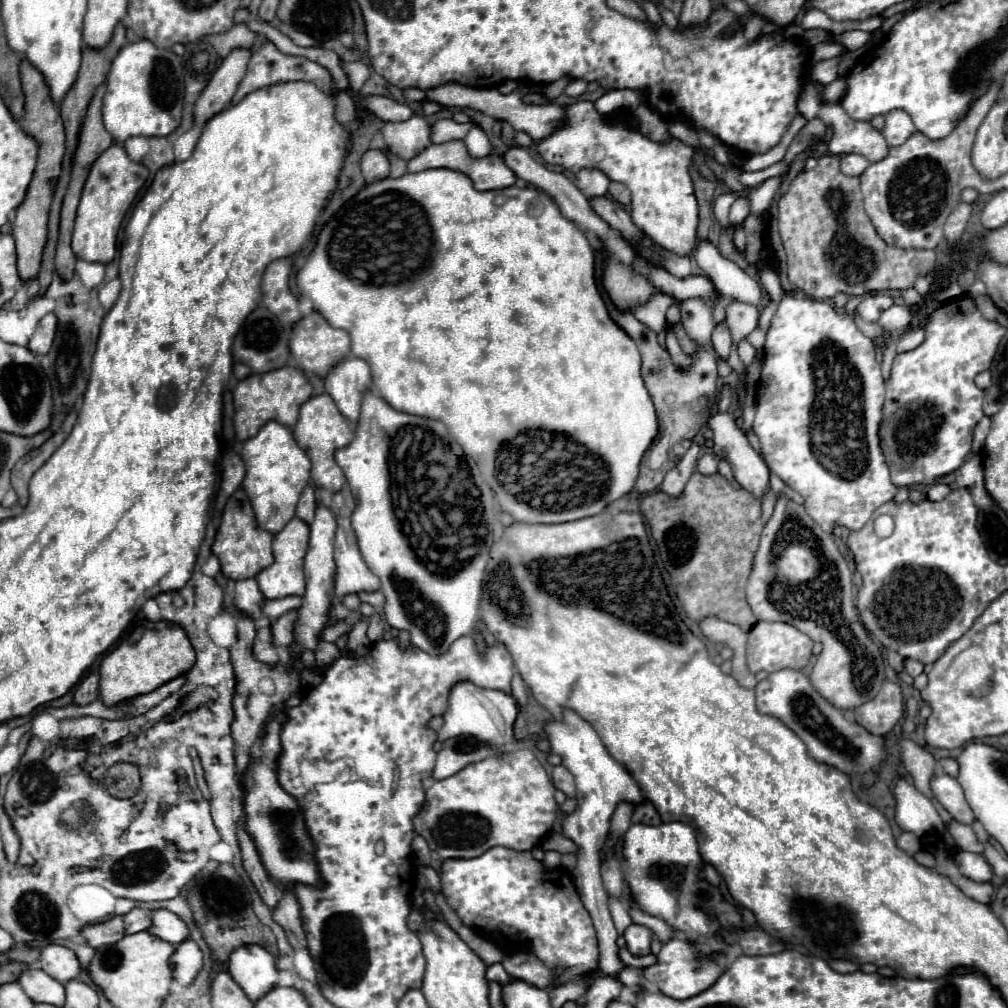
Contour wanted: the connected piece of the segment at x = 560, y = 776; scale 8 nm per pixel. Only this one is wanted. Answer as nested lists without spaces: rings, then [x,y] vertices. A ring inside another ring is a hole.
[[[554,766],[554,772],[552,772],[552,780],[554,780],[554,786],[558,790],[562,790],[566,796],[574,796],[576,794],[576,786],[574,786],[574,776],[570,774],[570,770],[566,766]]]

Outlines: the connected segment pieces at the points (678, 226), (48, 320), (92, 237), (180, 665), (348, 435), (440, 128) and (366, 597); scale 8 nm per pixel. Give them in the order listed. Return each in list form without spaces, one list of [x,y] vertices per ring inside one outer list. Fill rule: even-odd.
[[[588,100],[564,106],[564,112],[566,122],[538,142],[538,154],[548,164],[568,168],[572,174],[582,168],[596,168],[610,180],[626,184],[632,192],[630,216],[634,224],[662,248],[690,256],[698,228],[698,204],[690,176],[694,148],[678,138],[654,142],[630,124],[616,124],[610,116],[600,114]]]
[[[46,314],[40,322],[38,322],[38,328],[28,344],[28,348],[36,354],[46,354],[54,342],[54,336],[56,336],[56,326],[58,326],[58,318],[54,314]]]
[[[112,144],[98,160],[92,164],[88,180],[82,190],[82,200],[78,206],[72,234],[72,250],[76,258],[86,262],[102,262],[108,264],[116,256],[116,236],[120,224],[132,206],[138,190],[144,186],[148,178],[148,170],[142,164],[136,164],[128,158],[122,146]],[[140,166],[140,174],[138,174]],[[140,178],[140,184],[138,184]]]
[[[164,620],[140,622],[104,656],[100,664],[100,700],[106,706],[116,706],[122,700],[148,694],[164,682],[186,674],[194,666],[194,660],[194,648],[182,628]]]
[[[328,394],[312,396],[306,404],[302,404],[300,418],[298,418],[296,426],[292,428],[292,432],[294,432],[294,438],[296,438],[298,446],[312,460],[312,482],[320,488],[330,490],[330,492],[338,492],[344,486],[346,478],[344,478],[342,468],[334,460],[334,450],[344,448],[346,444],[350,444],[350,440],[354,438],[354,432],[350,428],[350,422],[338,412],[334,400]]]
[[[436,120],[436,122],[432,122],[430,138],[434,144],[444,144],[450,140],[462,140],[472,126],[474,126],[474,122],[458,124],[454,120]]]
[[[376,590],[376,592],[360,592],[358,596],[360,596],[362,602],[368,602],[368,604],[372,604],[376,608],[382,608],[382,604],[384,604],[384,596],[382,596],[380,590]]]

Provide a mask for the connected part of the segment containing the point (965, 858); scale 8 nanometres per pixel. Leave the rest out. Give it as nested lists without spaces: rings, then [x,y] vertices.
[[[958,850],[958,852],[954,854],[954,860],[956,860],[960,872],[962,872],[966,878],[976,880],[976,882],[990,882],[990,878],[992,878],[992,868],[990,868],[990,864],[984,860],[982,854]]]

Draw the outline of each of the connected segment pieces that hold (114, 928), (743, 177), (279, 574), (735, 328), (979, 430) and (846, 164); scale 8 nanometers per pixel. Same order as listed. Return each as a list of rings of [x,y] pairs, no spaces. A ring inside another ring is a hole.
[[[114,916],[106,922],[100,924],[90,924],[84,926],[80,930],[80,936],[92,946],[92,948],[100,948],[100,946],[108,946],[118,942],[124,936],[124,924],[122,924],[122,916]]]
[[[778,162],[778,164],[774,164],[774,166],[766,168],[766,170],[758,170],[758,172],[744,172],[744,170],[740,170],[738,180],[740,180],[744,186],[752,188],[752,186],[758,186],[758,184],[762,184],[764,180],[768,180],[768,178],[772,178],[772,176],[778,176],[782,170],[784,170],[784,164],[782,164],[782,162]]]
[[[292,518],[284,530],[280,530],[278,534],[274,534],[272,540],[272,550],[274,550],[274,564],[264,568],[256,580],[258,586],[264,594],[266,600],[274,600],[274,598],[286,598],[286,596],[302,596],[304,594],[304,572],[302,572],[302,564],[304,564],[304,556],[308,550],[308,538],[310,538],[310,528],[304,520],[300,518]]]
[[[736,300],[726,308],[726,314],[728,314],[728,326],[732,332],[732,340],[738,344],[752,330],[756,330],[756,320],[758,320],[756,314],[760,314],[760,312],[752,304],[742,304]]]
[[[984,416],[978,424],[976,424],[976,430],[974,430],[974,444],[972,444],[972,450],[974,452],[980,452],[982,450],[982,444],[986,440],[986,432],[990,428],[990,418]]]
[[[846,154],[842,156],[842,162],[840,162],[840,170],[846,174],[846,176],[860,176],[866,168],[868,168],[868,160],[860,154]]]

